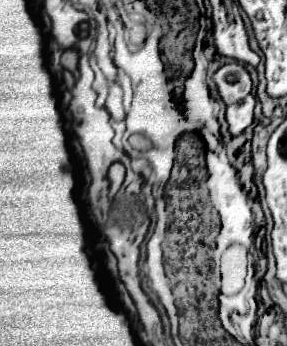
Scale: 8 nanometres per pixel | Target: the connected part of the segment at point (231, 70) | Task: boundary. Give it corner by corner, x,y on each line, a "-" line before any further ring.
239,63
223,65
213,75
213,81
215,81
215,85
219,89
219,95
221,95
225,105
239,103
241,99
245,99
251,93
251,85
253,85
249,73

